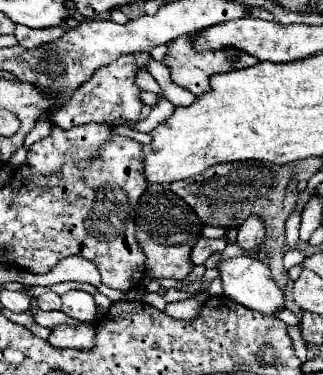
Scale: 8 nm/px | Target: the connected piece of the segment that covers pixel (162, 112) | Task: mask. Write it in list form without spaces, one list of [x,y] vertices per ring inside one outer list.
[[[159,97],[157,105],[153,105],[153,109],[151,109],[151,113],[149,113],[149,117],[145,121],[139,121],[139,123],[119,123],[119,125],[125,125],[125,127],[135,129],[135,131],[149,133],[151,127],[157,127],[161,121],[165,121],[167,115],[173,113],[173,109],[175,109],[173,103],[169,103],[165,97]]]

